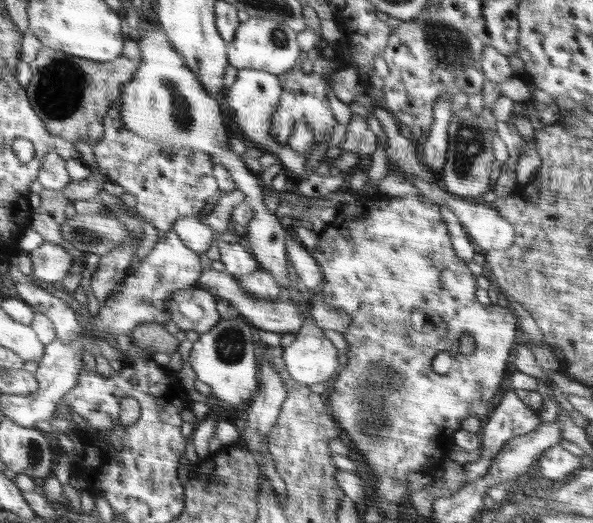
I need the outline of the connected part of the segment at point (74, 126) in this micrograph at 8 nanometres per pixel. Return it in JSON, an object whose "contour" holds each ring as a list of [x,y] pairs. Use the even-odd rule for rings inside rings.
{"contour":[[[127,41],[123,45],[123,53],[108,62],[96,62],[79,58],[70,53],[43,46],[37,53],[36,59],[29,64],[29,74],[23,79],[25,90],[31,107],[37,110],[39,119],[43,121],[45,129],[51,136],[57,135],[65,138],[77,147],[77,142],[85,142],[94,147],[95,142],[103,135],[103,119],[108,109],[120,94],[120,85],[129,81],[137,67],[141,65],[141,50],[135,41]]]}

